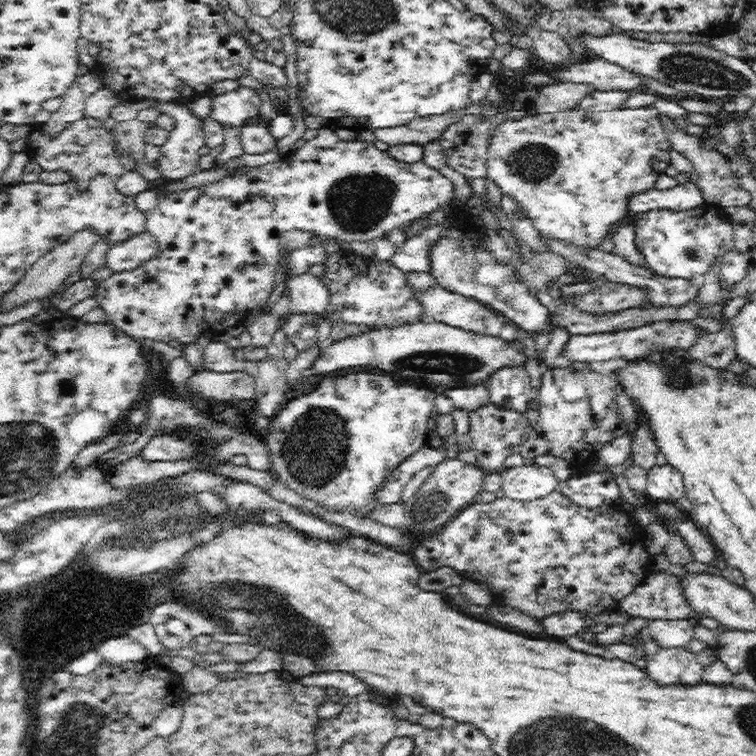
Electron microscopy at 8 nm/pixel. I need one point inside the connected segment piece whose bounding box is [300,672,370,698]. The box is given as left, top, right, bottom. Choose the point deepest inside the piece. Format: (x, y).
(343, 681)

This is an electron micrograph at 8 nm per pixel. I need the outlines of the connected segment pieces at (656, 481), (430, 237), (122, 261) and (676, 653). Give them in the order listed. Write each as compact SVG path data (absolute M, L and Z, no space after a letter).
M657 465L649 470L648 495L652 499L675 503L686 494L684 476L676 468Z
M428 228L424 232L408 238L401 247L398 247L390 259L391 263L398 267L404 274L407 272L431 272L432 260L430 258L432 248L437 246L443 237L452 237L454 234L446 232L442 228Z
M144 232L111 246L105 256L105 267L114 273L128 272L148 262L156 251L157 240Z
M662 648L648 659L649 678L654 678L660 686L702 685L705 666L696 660L699 655L686 648Z

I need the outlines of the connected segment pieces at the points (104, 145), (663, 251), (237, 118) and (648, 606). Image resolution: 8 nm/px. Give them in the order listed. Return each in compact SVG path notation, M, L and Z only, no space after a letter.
M82 118L70 124L64 134L50 139L42 148L28 146L31 160L37 162L44 171L68 170L73 178L78 179L78 186L83 190L87 180L96 173L104 173L119 178L124 173L134 170L131 158L122 156L114 146L110 131L100 125L100 120Z
M706 204L691 212L656 210L639 215L633 225L636 244L646 255L649 269L668 278L697 281L716 260L723 260L724 254L734 249L731 223L721 214L719 206Z
M240 87L212 97L214 118L224 126L240 126L245 120L258 115L262 98L249 87Z
M651 571L617 607L631 617L650 620L695 616L681 593L677 577L670 572Z

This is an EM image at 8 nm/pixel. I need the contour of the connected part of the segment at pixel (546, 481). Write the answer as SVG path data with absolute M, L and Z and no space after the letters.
M518 466L500 472L502 487L500 495L522 502L530 502L548 496L558 490L559 482L552 470L542 466Z

